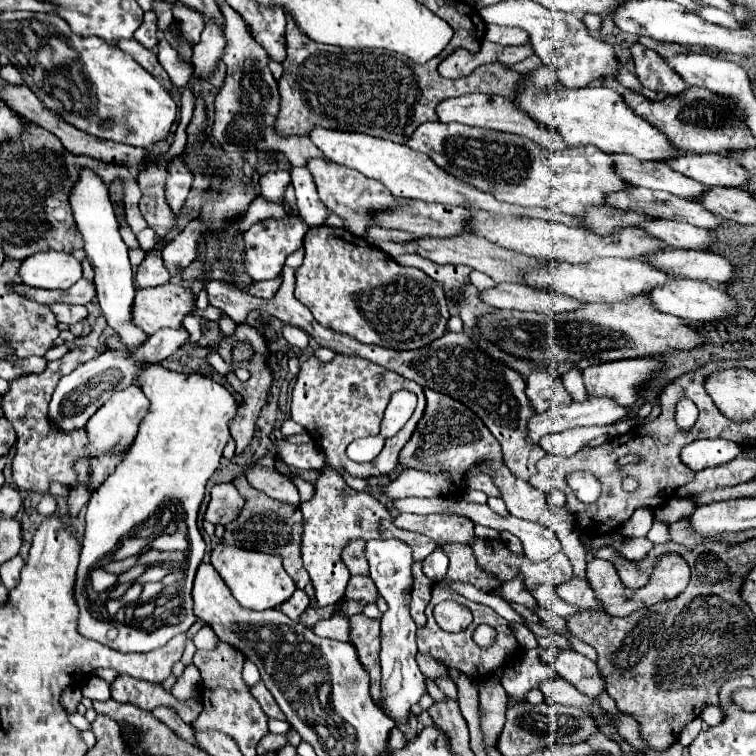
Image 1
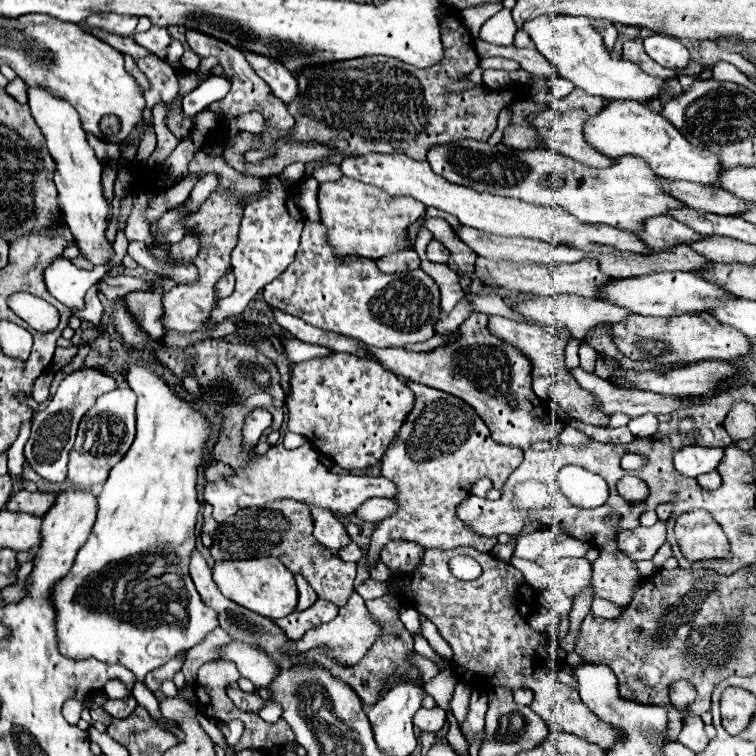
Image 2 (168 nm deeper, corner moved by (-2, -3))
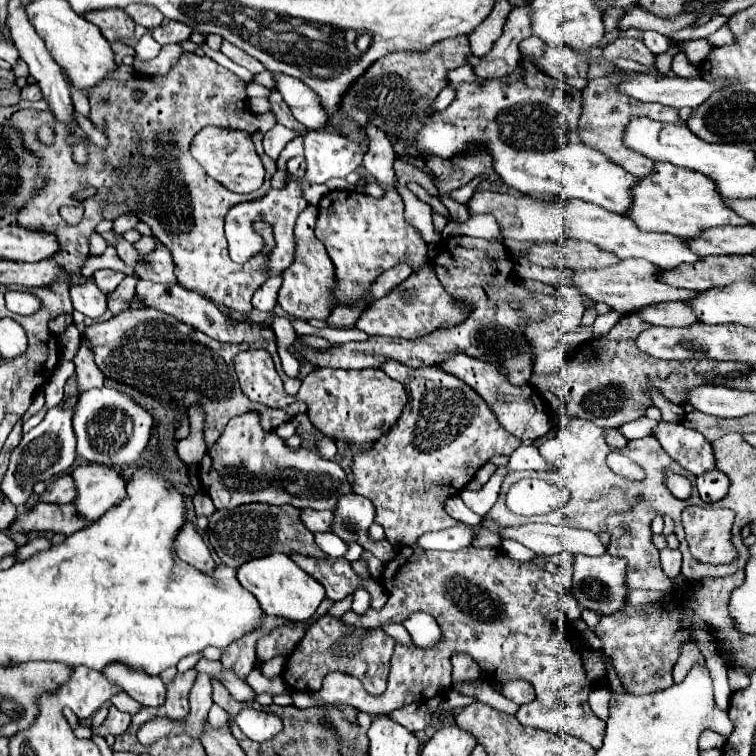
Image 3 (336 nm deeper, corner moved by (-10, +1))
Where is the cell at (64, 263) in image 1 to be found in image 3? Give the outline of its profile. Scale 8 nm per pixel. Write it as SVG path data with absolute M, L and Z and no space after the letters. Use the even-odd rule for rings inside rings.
M92 277L84 279L84 283L70 285L70 299L74 309L86 317L98 319L106 311L106 295L96 287L96 281Z

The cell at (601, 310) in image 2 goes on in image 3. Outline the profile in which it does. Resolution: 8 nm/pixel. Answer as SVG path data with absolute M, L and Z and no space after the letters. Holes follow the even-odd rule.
M676 301L676 303L654 303L648 307L640 307L636 311L640 319L652 325L664 325L664 327L686 327L696 323L696 315L688 309L688 305Z

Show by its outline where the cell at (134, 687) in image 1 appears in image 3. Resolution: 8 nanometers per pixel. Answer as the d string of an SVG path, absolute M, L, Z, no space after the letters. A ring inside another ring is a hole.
M112 705L110 711L108 711L108 717L106 717L104 725L102 725L104 727L104 735L108 735L108 733L112 733L112 735L124 733L128 729L128 725L130 725L130 719L132 719L130 713L124 713L124 711L120 711L120 709L116 709Z

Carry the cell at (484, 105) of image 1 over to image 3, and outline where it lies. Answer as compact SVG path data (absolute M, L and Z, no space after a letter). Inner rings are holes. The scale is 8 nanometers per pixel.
M594 79L582 91L582 115L580 115L580 123L578 123L578 135L580 135L582 143L588 143L588 147L604 153L612 163L624 167L632 175L636 175L636 177L648 175L648 171L652 171L652 161L640 153L630 151L622 143L624 123L628 123L630 117L640 117L640 115L648 115L650 119L658 119L658 121L666 121L666 123L680 121L678 109L654 105L654 103L640 103L638 99L632 99L628 95L620 95L616 91L616 79Z

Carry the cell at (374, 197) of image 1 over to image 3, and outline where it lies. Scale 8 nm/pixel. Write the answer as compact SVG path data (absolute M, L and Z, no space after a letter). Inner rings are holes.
M390 187L382 197L372 197L358 191L330 191L318 203L320 215L316 223L316 237L328 249L338 273L336 303L348 303L364 297L370 283L392 265L406 261L414 269L428 261L426 241L420 231L404 217L404 199Z

